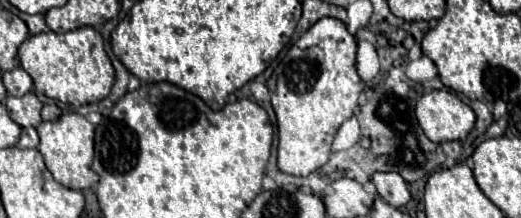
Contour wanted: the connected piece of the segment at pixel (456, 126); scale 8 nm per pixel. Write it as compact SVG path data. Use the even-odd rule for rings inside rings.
M433 90L417 102L415 116L433 142L465 140L475 126L475 112L449 90Z

